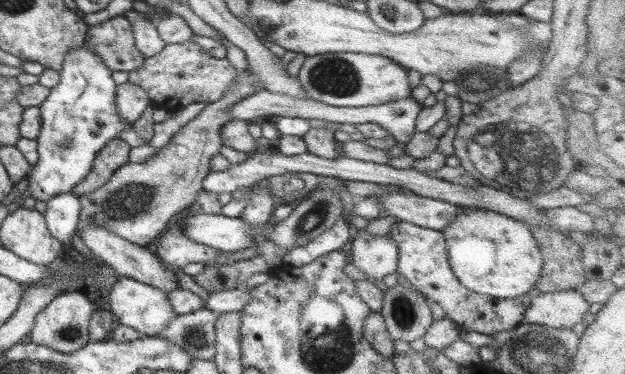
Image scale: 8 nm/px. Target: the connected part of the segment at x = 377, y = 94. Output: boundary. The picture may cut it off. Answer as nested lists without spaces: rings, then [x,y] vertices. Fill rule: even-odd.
[[[323,53],[305,57],[296,78],[309,99],[333,107],[365,107],[411,98],[406,70],[395,62],[365,53]]]

